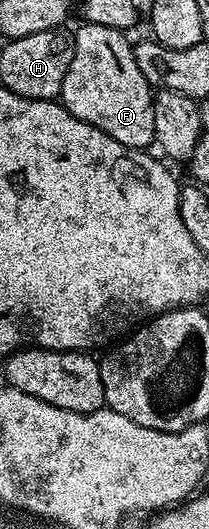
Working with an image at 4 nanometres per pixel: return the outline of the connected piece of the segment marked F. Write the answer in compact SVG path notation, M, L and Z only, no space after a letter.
M87 23L81 24L80 30L74 33L74 59L70 59L70 71L66 71L66 79L62 79L62 91L59 100L65 109L70 111L79 121L90 123L98 131L110 135L118 143L122 143L128 149L141 151L149 148L156 140L154 131L154 96L153 86L138 71L136 51L133 42L127 41L125 34L119 29L110 27L98 27Z

